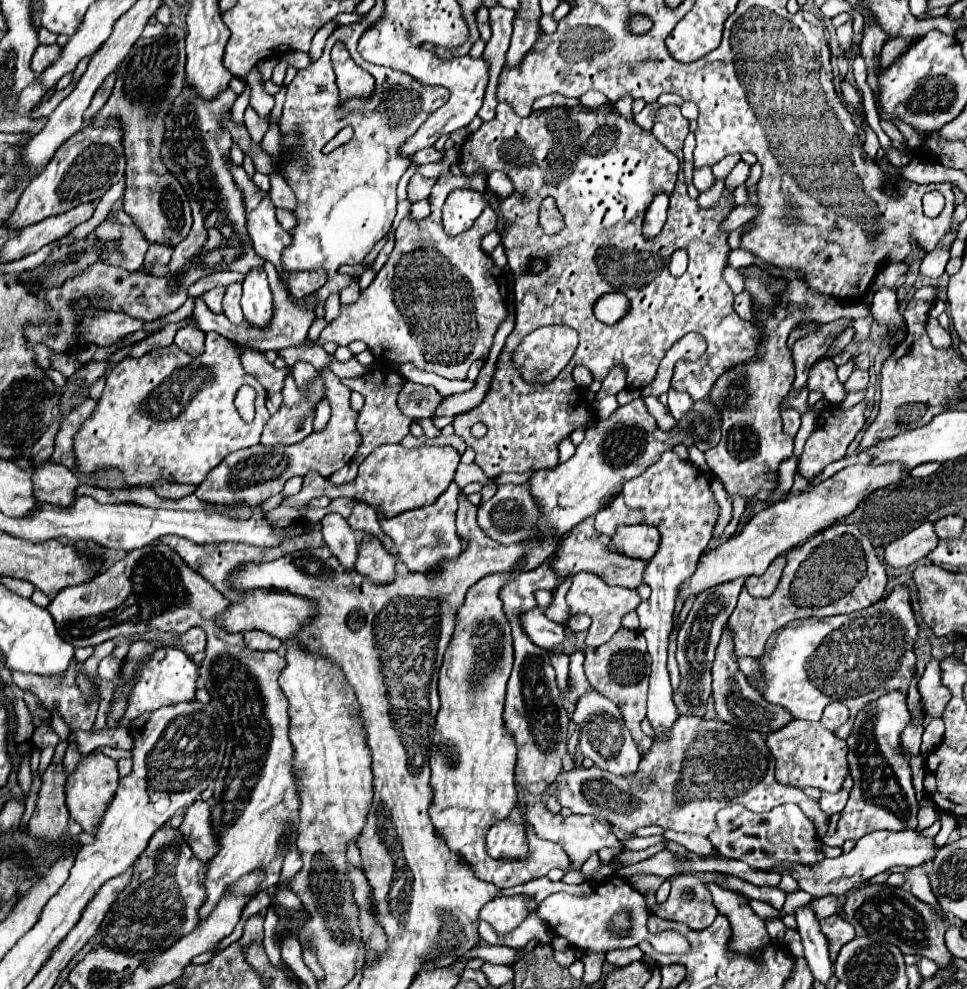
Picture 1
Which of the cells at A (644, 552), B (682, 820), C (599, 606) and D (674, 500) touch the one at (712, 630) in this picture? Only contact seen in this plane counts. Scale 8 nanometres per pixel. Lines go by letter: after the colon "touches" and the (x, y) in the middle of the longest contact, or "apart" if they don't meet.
A: apart
B: touches (691, 715)
C: apart
D: touches (675, 704)

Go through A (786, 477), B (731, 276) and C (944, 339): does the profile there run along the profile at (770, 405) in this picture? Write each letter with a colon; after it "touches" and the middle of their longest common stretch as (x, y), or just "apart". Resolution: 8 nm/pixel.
A: touches (778, 473)
B: touches (743, 278)
C: apart

